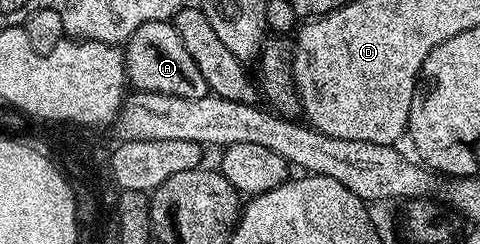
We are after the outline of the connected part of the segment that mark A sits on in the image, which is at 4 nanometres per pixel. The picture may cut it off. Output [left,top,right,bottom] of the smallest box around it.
[126,22,209,99]

